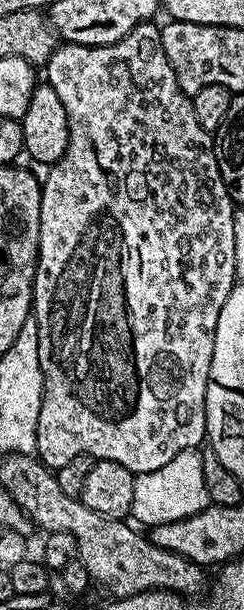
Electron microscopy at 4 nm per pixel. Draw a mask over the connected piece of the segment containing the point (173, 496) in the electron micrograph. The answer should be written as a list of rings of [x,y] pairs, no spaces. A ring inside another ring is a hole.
[[[190,450],[171,458],[167,466],[159,466],[159,470],[142,472],[136,477],[131,516],[138,525],[152,526],[182,520],[191,514],[199,514],[199,510],[209,505],[207,486],[203,486],[203,462],[200,451]]]

